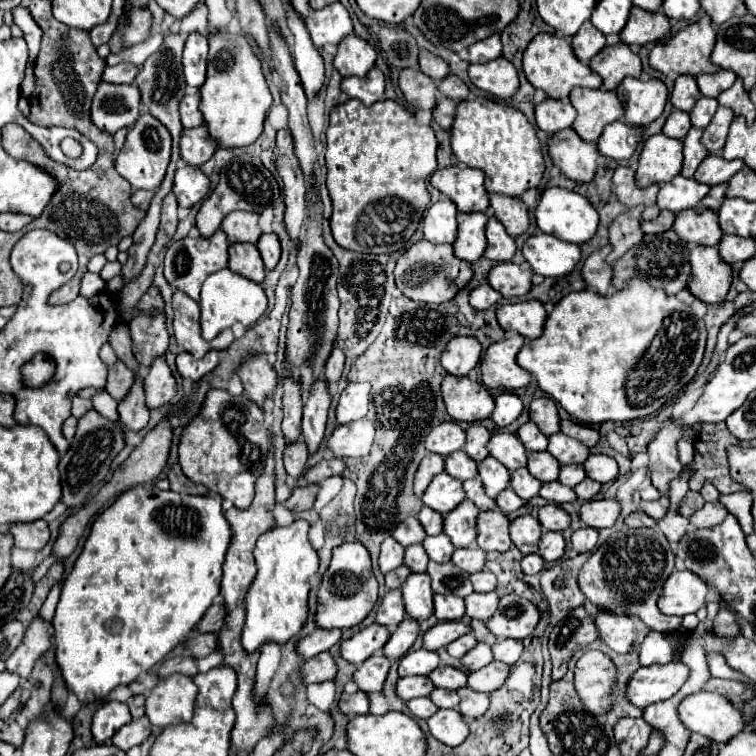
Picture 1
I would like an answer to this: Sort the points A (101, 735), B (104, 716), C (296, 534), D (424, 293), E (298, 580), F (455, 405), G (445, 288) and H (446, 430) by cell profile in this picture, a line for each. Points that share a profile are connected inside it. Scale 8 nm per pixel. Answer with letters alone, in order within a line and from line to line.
A B
C E
D G
F
H

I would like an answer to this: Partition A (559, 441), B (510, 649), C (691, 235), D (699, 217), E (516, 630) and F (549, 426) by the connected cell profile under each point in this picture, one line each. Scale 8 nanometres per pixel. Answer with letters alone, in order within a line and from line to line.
A
B
C D
E
F

